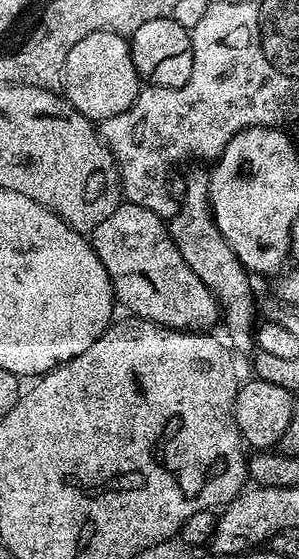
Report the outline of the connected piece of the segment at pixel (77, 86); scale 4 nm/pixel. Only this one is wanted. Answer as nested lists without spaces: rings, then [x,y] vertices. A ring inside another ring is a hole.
[[[96,31],[80,39],[80,43],[68,51],[68,59],[64,59],[61,92],[89,121],[100,123],[112,119],[112,115],[120,115],[120,111],[128,111],[138,98],[139,88],[140,78],[132,63],[130,42],[121,33]]]

